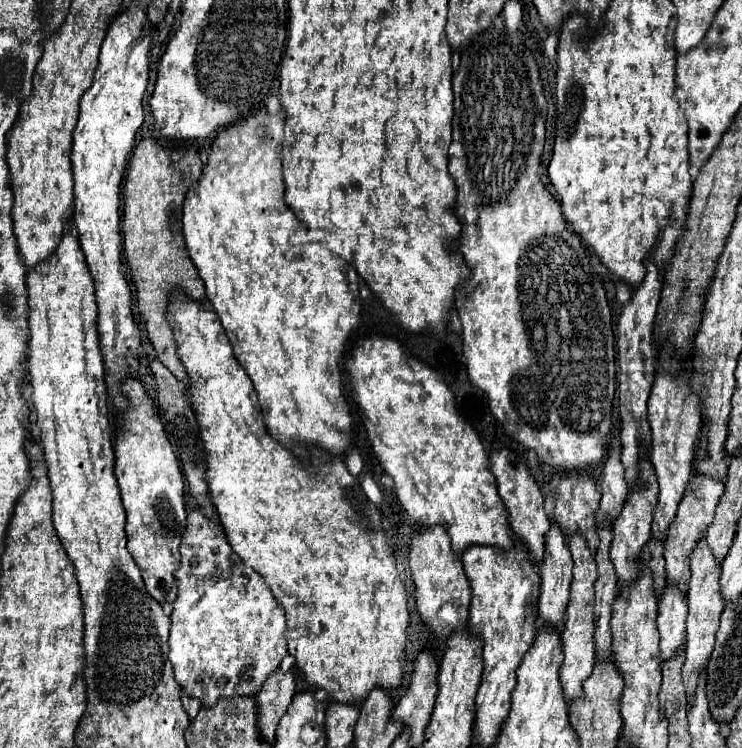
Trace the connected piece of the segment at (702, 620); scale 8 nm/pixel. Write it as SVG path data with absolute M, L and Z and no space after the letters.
M701 537L691 553L691 579L689 579L689 591L687 591L687 603L689 603L689 615L687 615L687 661L683 665L683 683L687 687L687 699L691 701L695 695L695 685L699 679L701 669L707 665L713 645L715 645L715 633L719 629L719 617L723 611L723 597L719 597L719 569L721 565L715 565L715 555L711 553L711 547L707 545L705 537Z

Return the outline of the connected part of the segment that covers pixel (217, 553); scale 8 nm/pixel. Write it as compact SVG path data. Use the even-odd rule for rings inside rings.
M189 507L187 511L187 525L179 553L181 567L175 571L179 593L173 603L169 635L169 661L173 663L177 683L191 697L199 699L201 705L213 705L221 697L229 699L237 695L253 695L287 655L287 643L283 637L283 607L275 601L263 577L255 569L247 567L243 559L237 557L237 553L233 553L217 519L205 517L199 507Z

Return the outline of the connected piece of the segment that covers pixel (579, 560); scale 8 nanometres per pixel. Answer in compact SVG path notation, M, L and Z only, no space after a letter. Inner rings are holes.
M573 533L569 537L569 547L573 553L575 567L573 567L573 581L571 581L571 597L569 597L567 615L565 615L565 629L561 633L565 661L559 669L559 675L561 675L565 699L573 701L583 695L581 685L591 675L593 663L595 663L595 649L593 649L595 647L595 639L593 639L593 633L595 633L595 613L593 613L595 591L593 591L593 583L597 581L597 565L595 565L595 555L591 553L591 549L581 533Z

